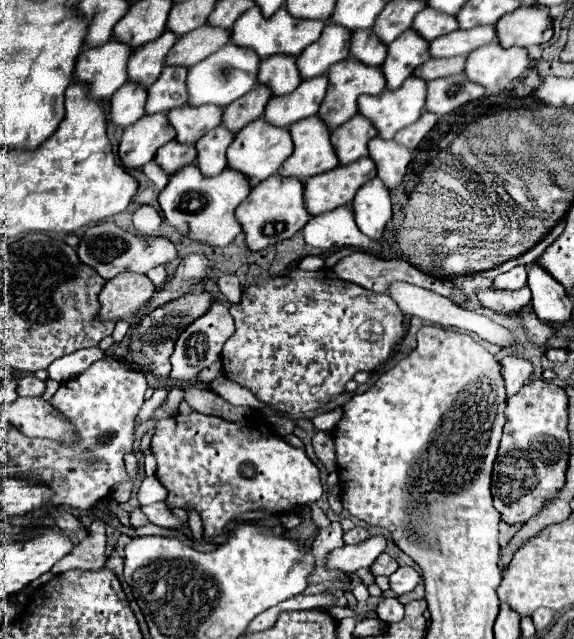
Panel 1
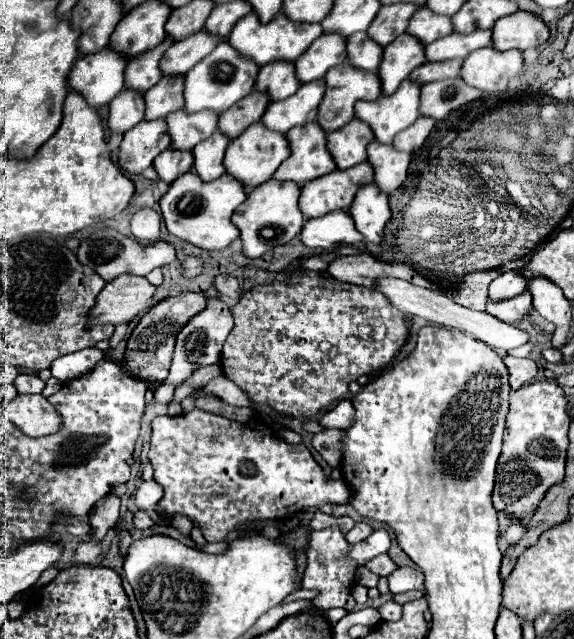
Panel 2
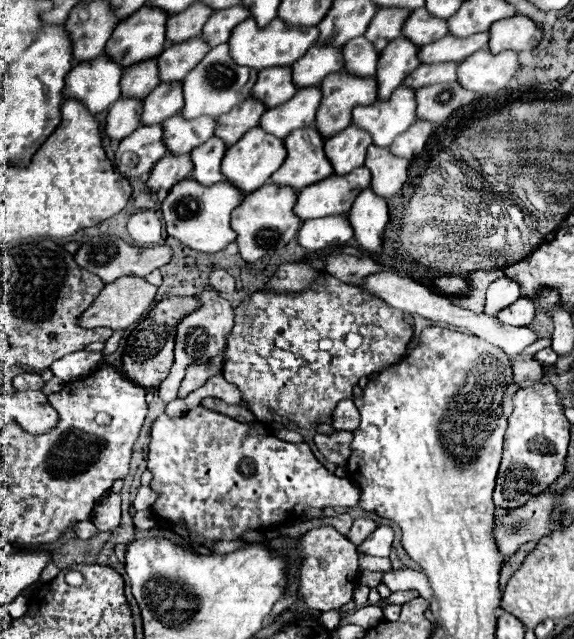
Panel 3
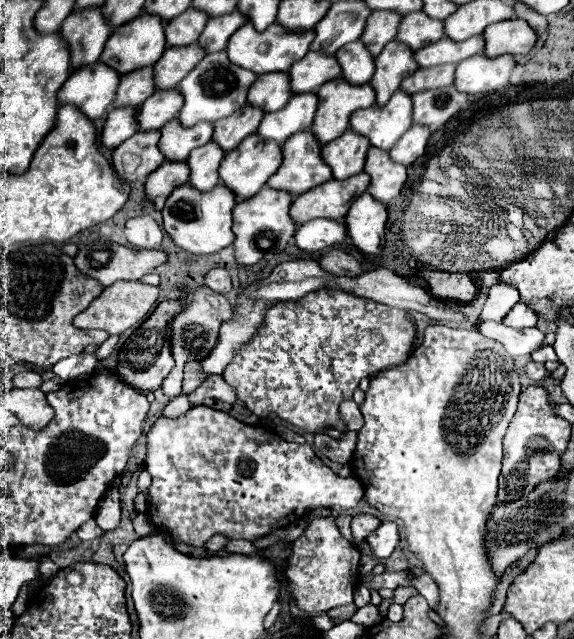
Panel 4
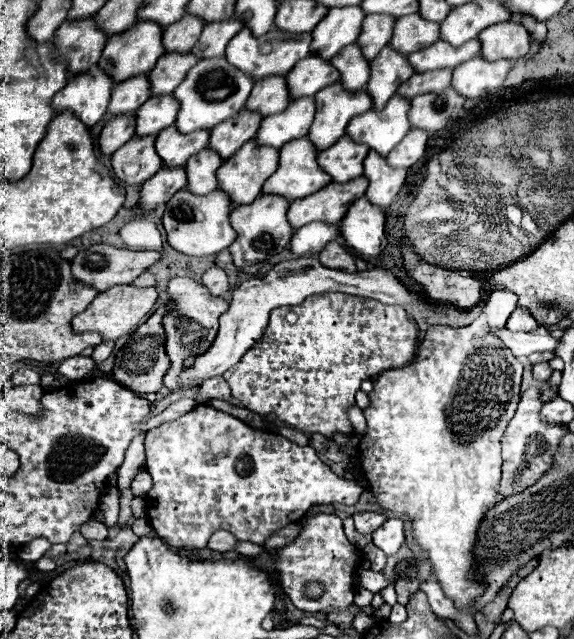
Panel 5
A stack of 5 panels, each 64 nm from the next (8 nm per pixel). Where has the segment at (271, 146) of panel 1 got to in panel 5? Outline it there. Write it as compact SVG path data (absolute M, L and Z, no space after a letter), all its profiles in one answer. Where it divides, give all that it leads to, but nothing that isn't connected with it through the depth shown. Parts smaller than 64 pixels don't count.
M248 142L232 162L224 162L216 170L218 188L230 196L232 206L252 204L262 190L262 184L278 168L278 150L260 150L256 142Z

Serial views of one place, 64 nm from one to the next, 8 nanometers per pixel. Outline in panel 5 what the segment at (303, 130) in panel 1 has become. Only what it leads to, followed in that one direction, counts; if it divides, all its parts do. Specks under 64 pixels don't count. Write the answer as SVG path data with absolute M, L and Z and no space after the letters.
M308 138L288 142L288 146L280 150L278 170L262 186L262 194L278 194L294 202L328 186L328 174L316 166L316 156L318 150Z

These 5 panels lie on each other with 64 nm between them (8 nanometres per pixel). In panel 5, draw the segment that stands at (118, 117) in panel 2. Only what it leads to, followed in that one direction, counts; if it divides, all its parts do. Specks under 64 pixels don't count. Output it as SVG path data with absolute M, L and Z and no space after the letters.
M110 118L104 126L98 144L104 156L112 156L118 148L122 148L134 136L134 118Z

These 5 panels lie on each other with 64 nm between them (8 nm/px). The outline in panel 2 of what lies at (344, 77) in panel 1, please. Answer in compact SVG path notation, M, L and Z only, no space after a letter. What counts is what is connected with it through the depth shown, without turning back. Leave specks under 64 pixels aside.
M344 64L336 70L328 70L324 76L326 82L326 94L318 108L318 124L324 132L336 132L342 126L346 126L354 118L354 104L358 100L376 100L380 98L380 78L376 72L364 74L364 70L352 70L352 66Z

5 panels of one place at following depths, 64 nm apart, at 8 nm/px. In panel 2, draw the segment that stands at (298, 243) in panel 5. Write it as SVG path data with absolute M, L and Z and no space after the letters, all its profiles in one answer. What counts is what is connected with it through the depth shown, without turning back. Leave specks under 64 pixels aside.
M348 212L326 214L324 218L308 220L302 226L300 238L308 248L338 248L354 242L364 242L362 234L354 228L354 222Z

